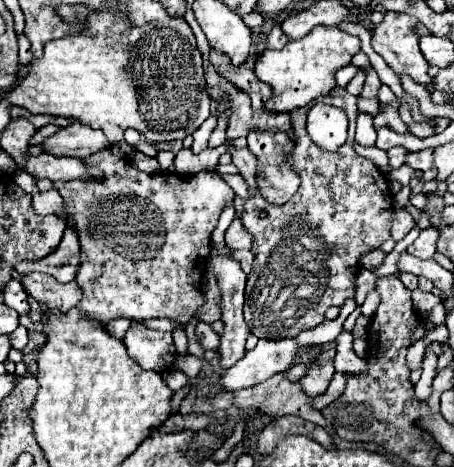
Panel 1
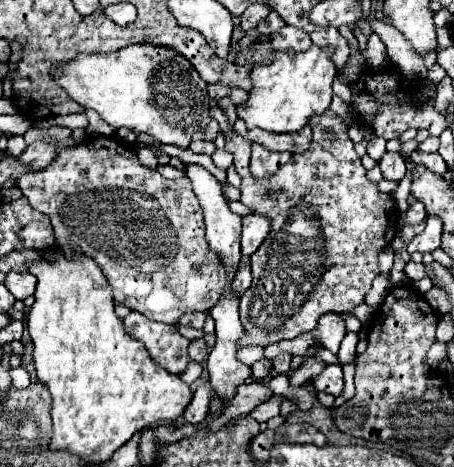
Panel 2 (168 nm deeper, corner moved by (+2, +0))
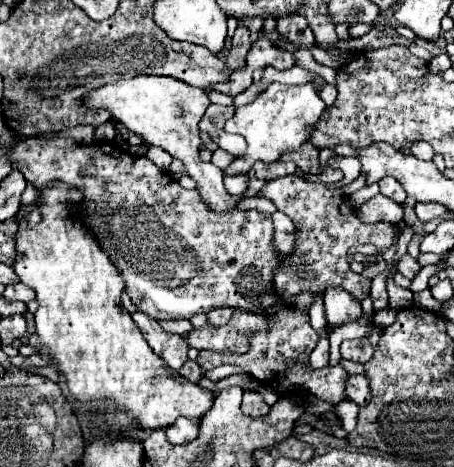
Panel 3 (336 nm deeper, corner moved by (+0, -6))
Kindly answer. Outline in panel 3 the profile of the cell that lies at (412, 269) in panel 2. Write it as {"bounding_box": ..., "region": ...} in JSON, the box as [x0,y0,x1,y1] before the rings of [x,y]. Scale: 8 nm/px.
{"bounding_box":[397,254,419,278],"region":[[[405,254],[405,256],[401,256],[399,260],[397,260],[397,272],[401,272],[403,276],[407,276],[407,278],[413,278],[417,272],[419,272],[419,264],[417,264],[417,260],[413,258],[413,256],[409,256],[409,254]]]}

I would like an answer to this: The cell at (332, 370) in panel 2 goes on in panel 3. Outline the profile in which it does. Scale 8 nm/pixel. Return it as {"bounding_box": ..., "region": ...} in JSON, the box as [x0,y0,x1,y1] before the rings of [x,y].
{"bounding_box":[347,376,371,406],"region":[[[349,376],[347,380],[347,398],[355,400],[359,406],[367,406],[371,400],[371,390],[369,390],[369,382],[365,376]]]}

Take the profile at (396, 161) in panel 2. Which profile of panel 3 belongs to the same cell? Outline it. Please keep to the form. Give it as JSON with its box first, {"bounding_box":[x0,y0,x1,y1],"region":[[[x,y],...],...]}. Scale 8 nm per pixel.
{"bounding_box":[379,178,407,204],"region":[[[383,178],[383,180],[379,180],[379,188],[381,188],[381,194],[383,196],[387,196],[387,198],[391,198],[393,202],[397,202],[397,204],[401,204],[401,202],[405,202],[405,198],[407,198],[407,194],[405,194],[405,190],[403,190],[403,186],[395,180],[395,178]]]}

